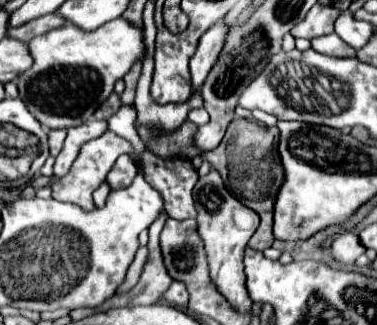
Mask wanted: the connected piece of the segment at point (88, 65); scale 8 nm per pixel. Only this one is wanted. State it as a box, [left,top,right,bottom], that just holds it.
[16,18,144,128]

